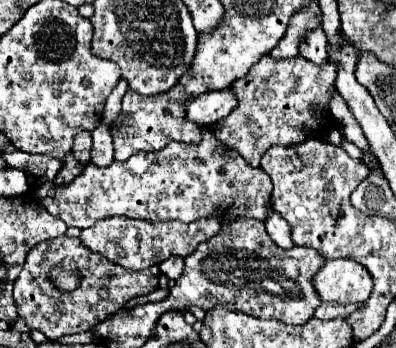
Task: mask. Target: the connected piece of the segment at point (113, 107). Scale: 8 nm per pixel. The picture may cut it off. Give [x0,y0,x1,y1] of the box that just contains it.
[104,78,128,124]

